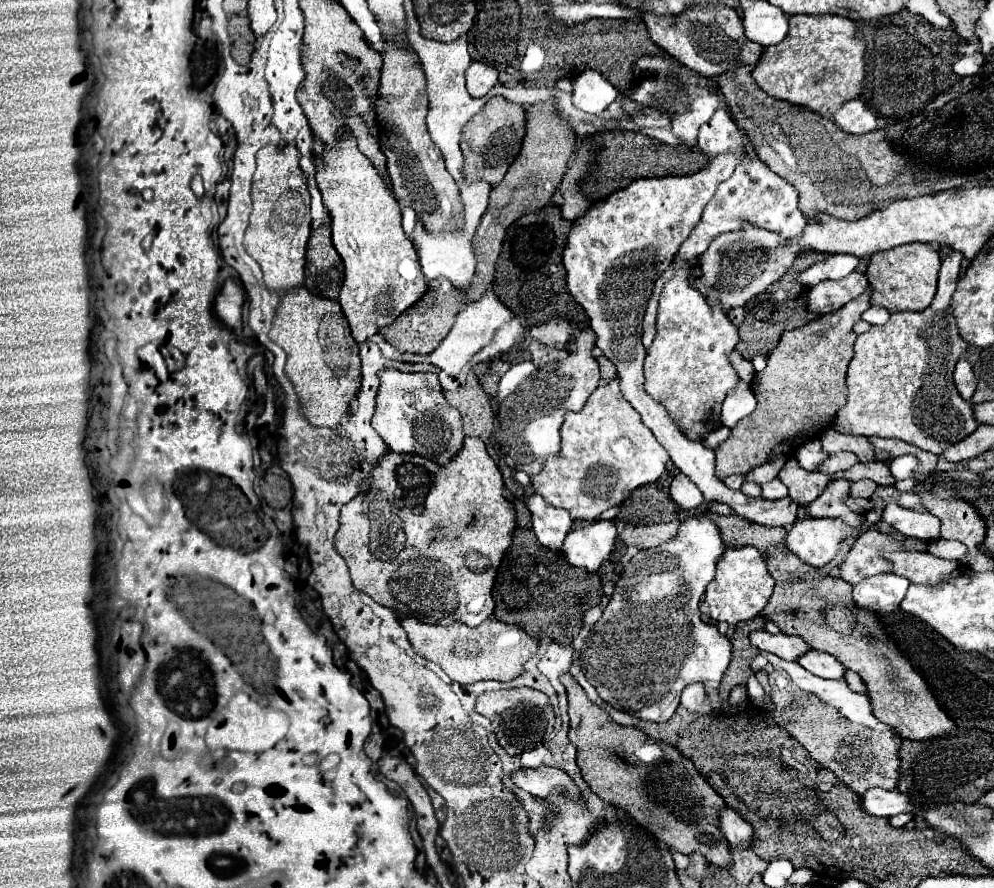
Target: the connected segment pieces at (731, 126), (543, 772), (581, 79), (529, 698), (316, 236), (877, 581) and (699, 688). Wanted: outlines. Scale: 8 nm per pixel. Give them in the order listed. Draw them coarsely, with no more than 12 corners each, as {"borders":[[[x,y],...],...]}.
{"borders":[[[726,108],[700,126],[704,154],[738,152],[746,146]],[[552,766],[520,768],[518,788],[546,798],[556,788],[580,796],[566,772]],[[596,70],[574,82],[574,106],[600,116],[618,90]],[[484,692],[474,710],[510,756],[542,746],[554,728],[546,694]],[[330,226],[312,230],[306,290],[336,300],[344,264]],[[898,574],[858,582],[854,602],[872,612],[894,612],[910,582]],[[704,684],[684,688],[680,706],[698,712],[704,702]]]}

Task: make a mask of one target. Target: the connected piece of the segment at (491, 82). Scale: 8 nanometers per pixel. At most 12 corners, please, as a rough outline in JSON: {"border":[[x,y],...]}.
{"border":[[482,62],[466,70],[470,96],[486,96],[498,82],[498,72]]}

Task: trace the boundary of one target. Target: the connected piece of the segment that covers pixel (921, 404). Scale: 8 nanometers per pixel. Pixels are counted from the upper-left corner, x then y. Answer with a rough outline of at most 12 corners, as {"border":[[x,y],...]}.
{"border":[[962,254],[922,312],[854,344],[834,430],[942,454],[976,430],[952,372]]}

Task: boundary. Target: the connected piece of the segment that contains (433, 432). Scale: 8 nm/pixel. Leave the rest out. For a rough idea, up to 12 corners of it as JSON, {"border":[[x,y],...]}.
{"border":[[380,370],[374,430],[446,464],[460,412],[436,374]]}

